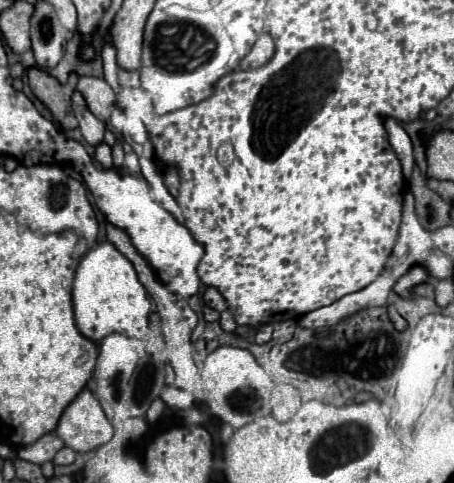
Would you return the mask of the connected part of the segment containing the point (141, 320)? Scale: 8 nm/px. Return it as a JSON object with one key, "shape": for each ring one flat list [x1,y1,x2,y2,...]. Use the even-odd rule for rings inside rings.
{"shape":[[110,243,94,245,80,261,74,277,74,317,80,333,92,341,100,341,110,333,144,339,148,333,150,301,144,285,138,281,134,265]]}

